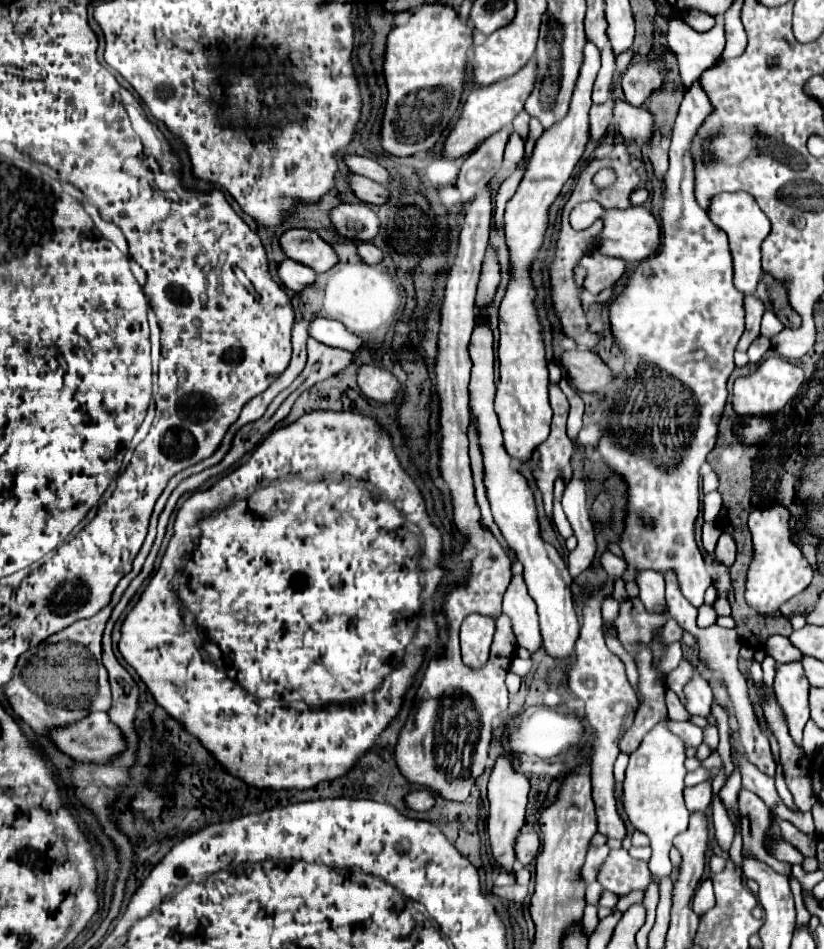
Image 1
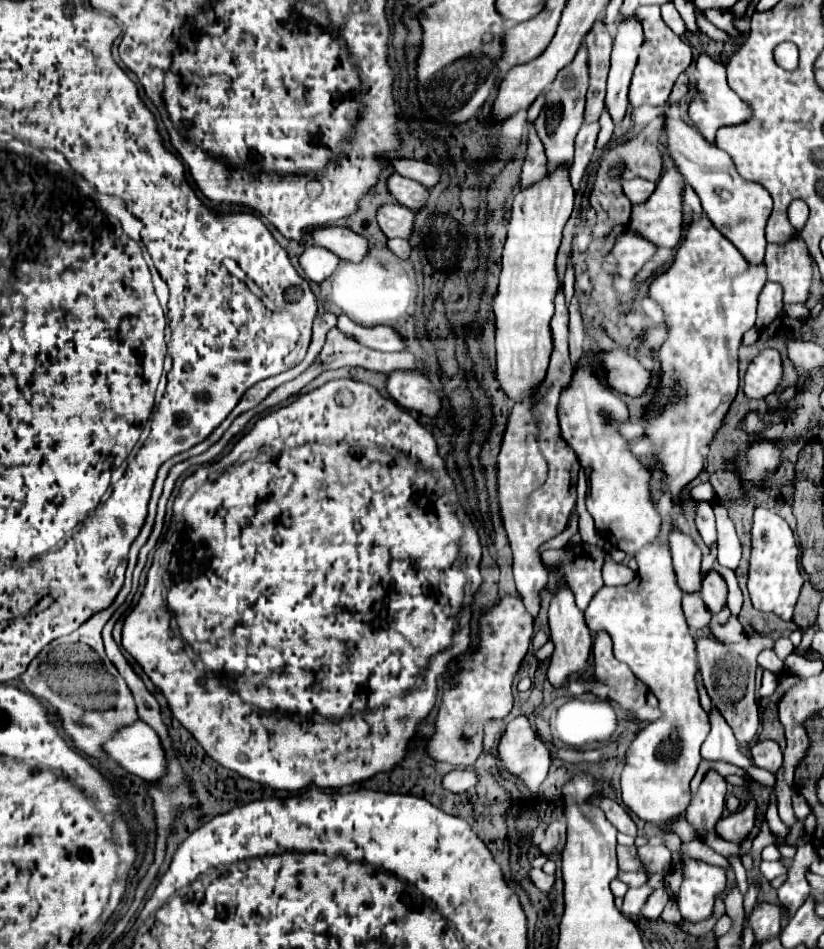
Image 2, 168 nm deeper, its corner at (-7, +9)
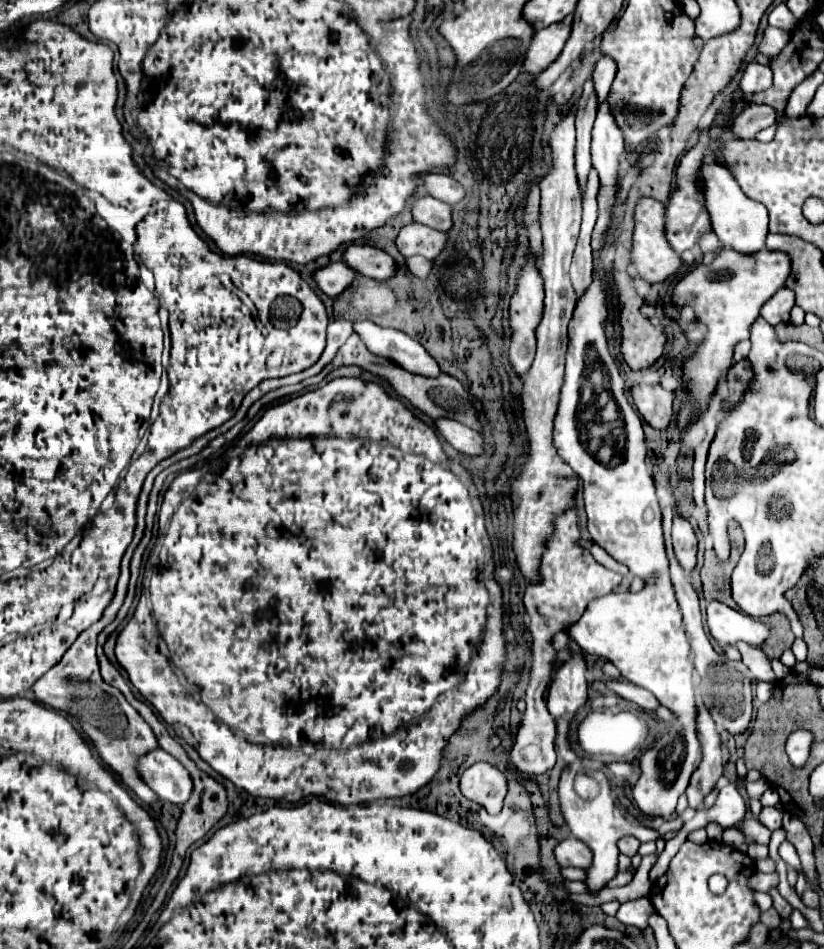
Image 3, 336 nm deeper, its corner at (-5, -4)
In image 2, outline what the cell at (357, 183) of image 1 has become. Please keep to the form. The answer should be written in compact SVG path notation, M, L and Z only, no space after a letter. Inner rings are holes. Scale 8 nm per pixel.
M392 174L388 178L388 188L392 192L392 196L406 208L418 212L424 208L424 202L428 198L428 188L410 180L410 178L404 178L400 174Z

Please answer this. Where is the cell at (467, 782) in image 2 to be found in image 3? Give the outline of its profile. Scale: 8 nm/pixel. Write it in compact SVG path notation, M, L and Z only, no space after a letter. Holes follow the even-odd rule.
M476 763L462 773L460 791L466 799L496 815L500 813L502 799L506 795L506 777L490 763Z

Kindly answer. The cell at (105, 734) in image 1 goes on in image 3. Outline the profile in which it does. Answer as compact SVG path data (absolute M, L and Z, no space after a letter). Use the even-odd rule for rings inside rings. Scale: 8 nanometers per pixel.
M152 749L138 759L136 765L140 777L152 791L162 799L174 805L182 805L190 799L192 779L188 771L164 749Z

